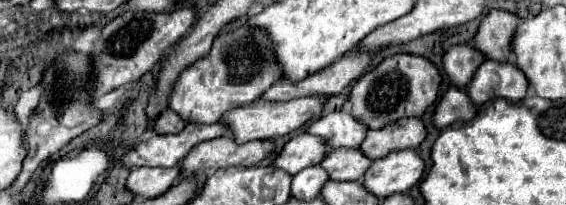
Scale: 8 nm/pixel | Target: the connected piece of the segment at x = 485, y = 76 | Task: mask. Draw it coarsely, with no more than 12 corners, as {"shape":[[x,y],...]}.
{"shape":[[488,59],[466,93],[476,107],[494,97],[520,101],[528,81],[512,63]]}

